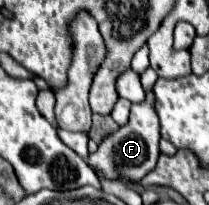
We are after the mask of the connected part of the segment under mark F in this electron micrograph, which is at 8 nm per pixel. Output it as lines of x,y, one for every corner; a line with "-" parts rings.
152,92
146,94
146,102
142,104
132,104
130,108
130,120
128,124
120,126
116,132
106,134
102,142
98,144
98,150
88,156
88,166
96,170
98,174
104,174
110,180
118,182
138,182
142,180
158,160
158,140
160,140
160,126
158,126
158,116
154,112
154,96

